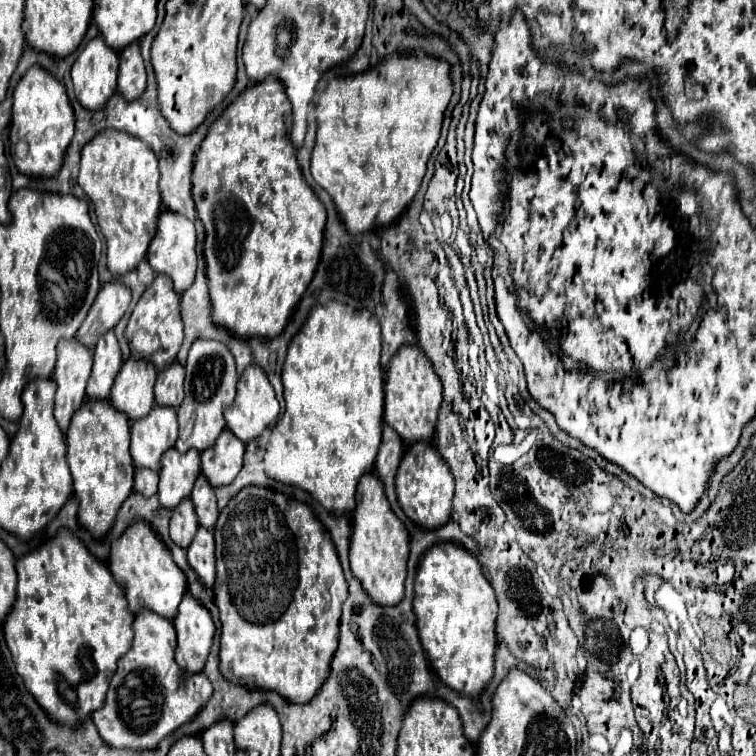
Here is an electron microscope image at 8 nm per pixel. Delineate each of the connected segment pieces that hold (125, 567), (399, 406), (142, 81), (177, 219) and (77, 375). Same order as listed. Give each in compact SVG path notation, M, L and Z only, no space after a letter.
M134 521L126 527L126 531L112 543L108 567L114 573L116 581L126 589L128 609L138 613L142 609L150 609L166 619L174 619L178 613L178 605L182 595L186 593L186 575L174 563L172 553L166 545L156 537L154 529L146 525L146 521Z
M402 345L386 369L384 383L384 421L408 443L428 441L434 435L438 405L442 401L442 383L428 357L418 345Z
M130 43L120 51L120 75L118 75L118 93L130 101L138 99L146 89L146 69L140 55L140 45Z
M162 211L158 215L156 221L156 235L148 247L146 259L150 263L150 267L172 279L176 293L184 293L192 281L194 281L194 273L196 273L196 231L194 231L194 223L188 221L186 217L180 217L178 213L172 211Z
M76 337L62 339L58 343L58 363L52 379L58 385L54 417L62 431L68 429L70 417L80 409L84 401L84 389L92 369L92 351L84 347Z

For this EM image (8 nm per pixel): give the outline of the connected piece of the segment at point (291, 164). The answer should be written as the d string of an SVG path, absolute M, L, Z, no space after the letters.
M266 77L266 81L260 81L256 85L246 87L226 109L224 113L210 125L204 141L200 143L198 153L194 155L194 173L192 173L192 197L196 203L196 213L198 219L204 223L206 229L206 241L204 241L204 257L206 257L206 273L208 273L208 287L210 287L210 301L212 301L212 317L214 323L222 325L230 333L238 337L262 337L262 339L272 339L278 337L292 315L294 307L298 305L302 293L306 291L308 283L314 277L316 265L320 261L320 251L322 251L322 241L324 241L324 225L326 225L326 209L314 195L314 191L306 185L302 171L296 163L296 149L290 145L290 141L284 139L286 129L284 125L288 123L290 117L290 101L286 97L286 87L278 77Z

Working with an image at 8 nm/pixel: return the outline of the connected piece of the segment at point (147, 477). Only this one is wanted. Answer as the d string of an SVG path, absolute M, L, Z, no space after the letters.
M134 469L134 491L152 497L158 487L158 473L150 469Z

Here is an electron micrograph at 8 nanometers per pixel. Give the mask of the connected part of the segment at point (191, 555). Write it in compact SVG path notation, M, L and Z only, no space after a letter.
M198 527L194 541L186 549L186 553L188 553L188 563L198 573L202 585L210 589L214 585L214 577L216 577L212 531L206 527Z

